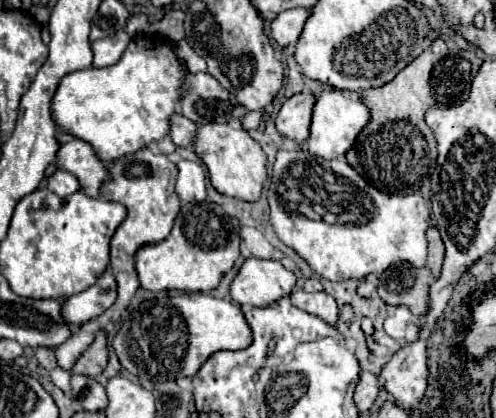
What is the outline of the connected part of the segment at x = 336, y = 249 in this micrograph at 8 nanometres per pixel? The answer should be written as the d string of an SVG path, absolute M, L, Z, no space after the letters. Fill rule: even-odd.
M278 150L272 166L268 204L270 222L278 238L304 258L320 278L336 282L364 278L368 274L382 274L390 264L404 260L418 268L426 264L426 228L430 226L430 208L426 200L418 192L410 196L388 196L378 192L358 176L346 158L328 162L302 150Z

